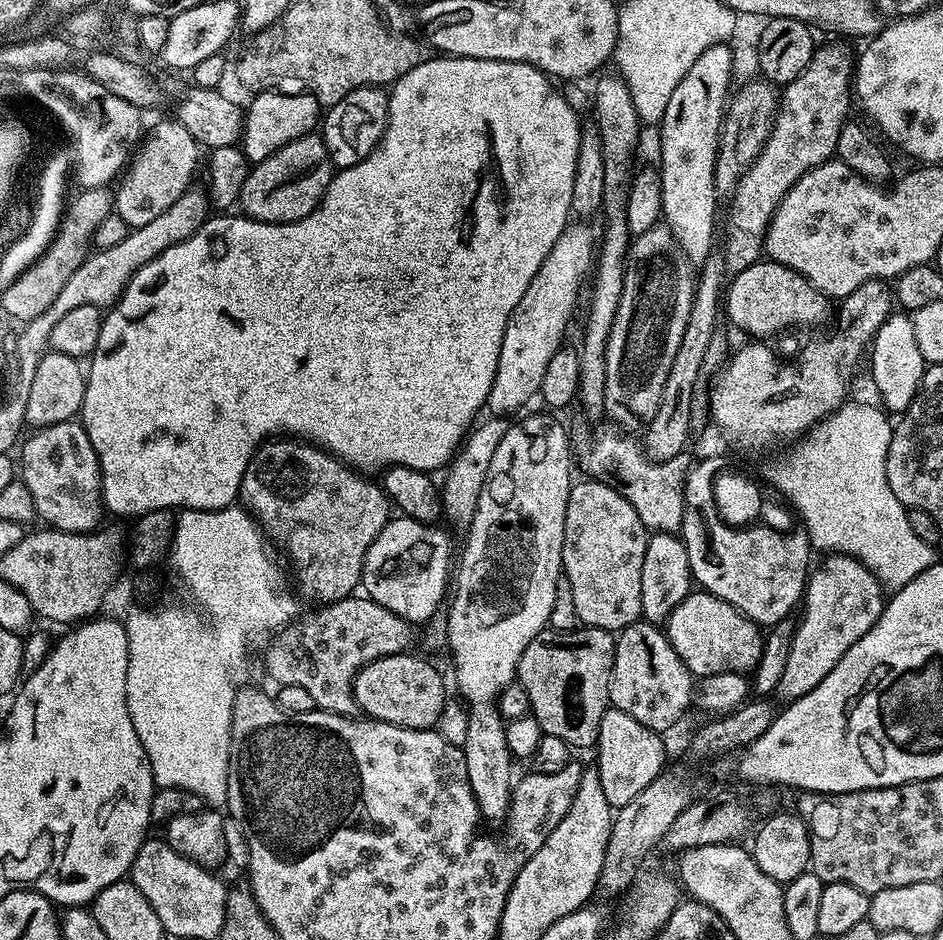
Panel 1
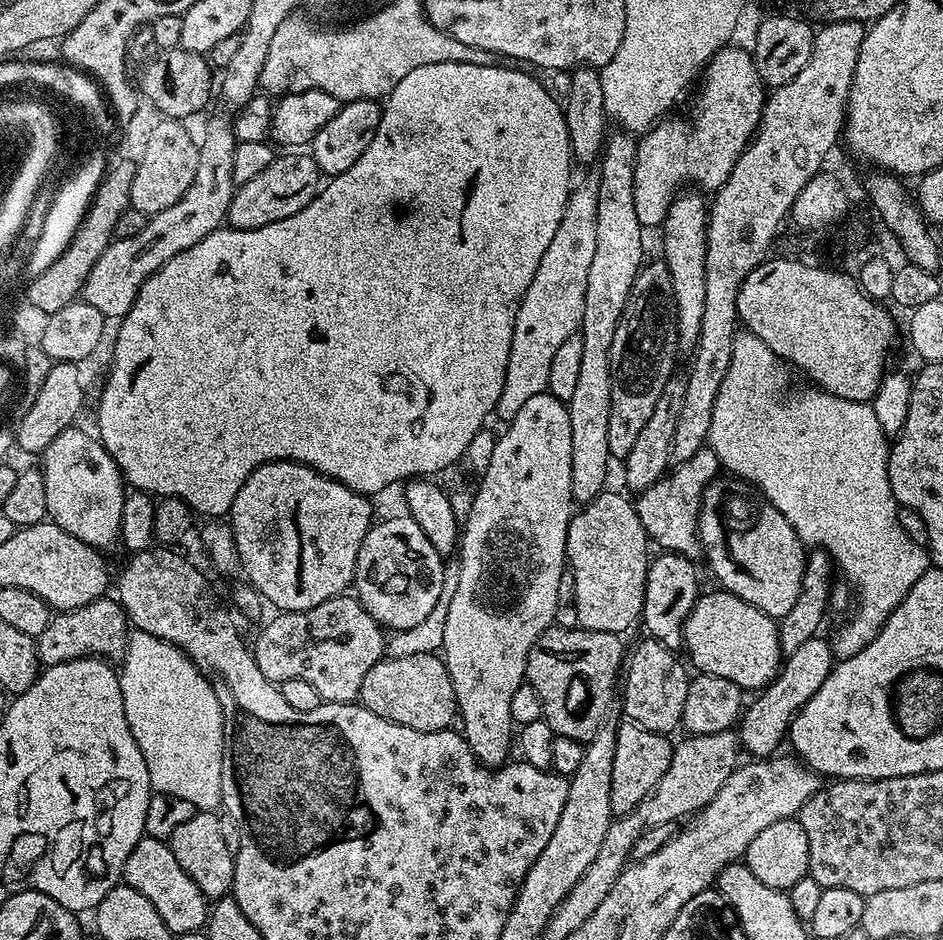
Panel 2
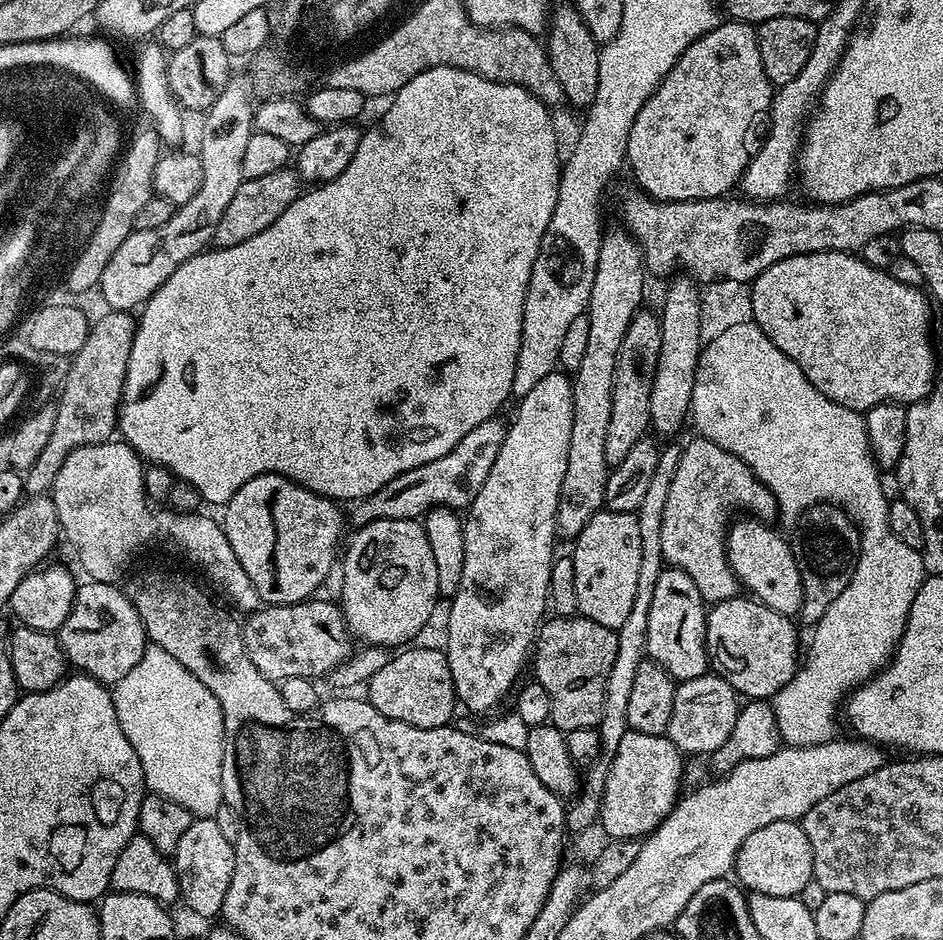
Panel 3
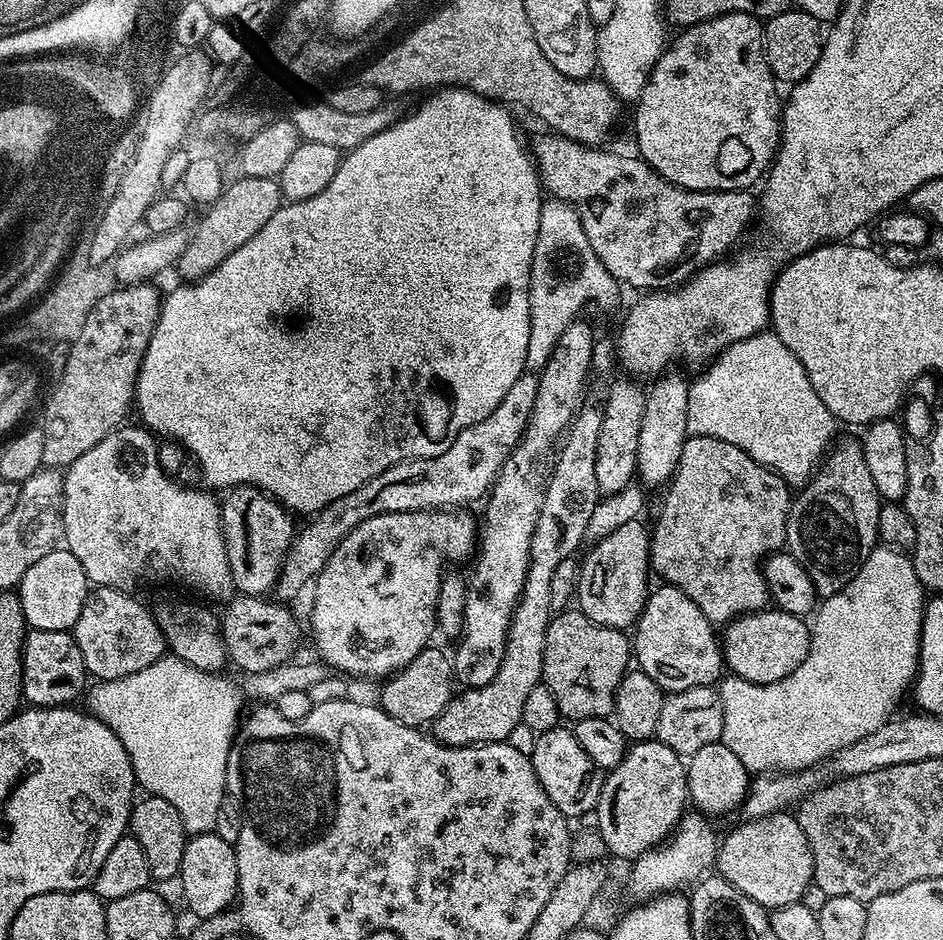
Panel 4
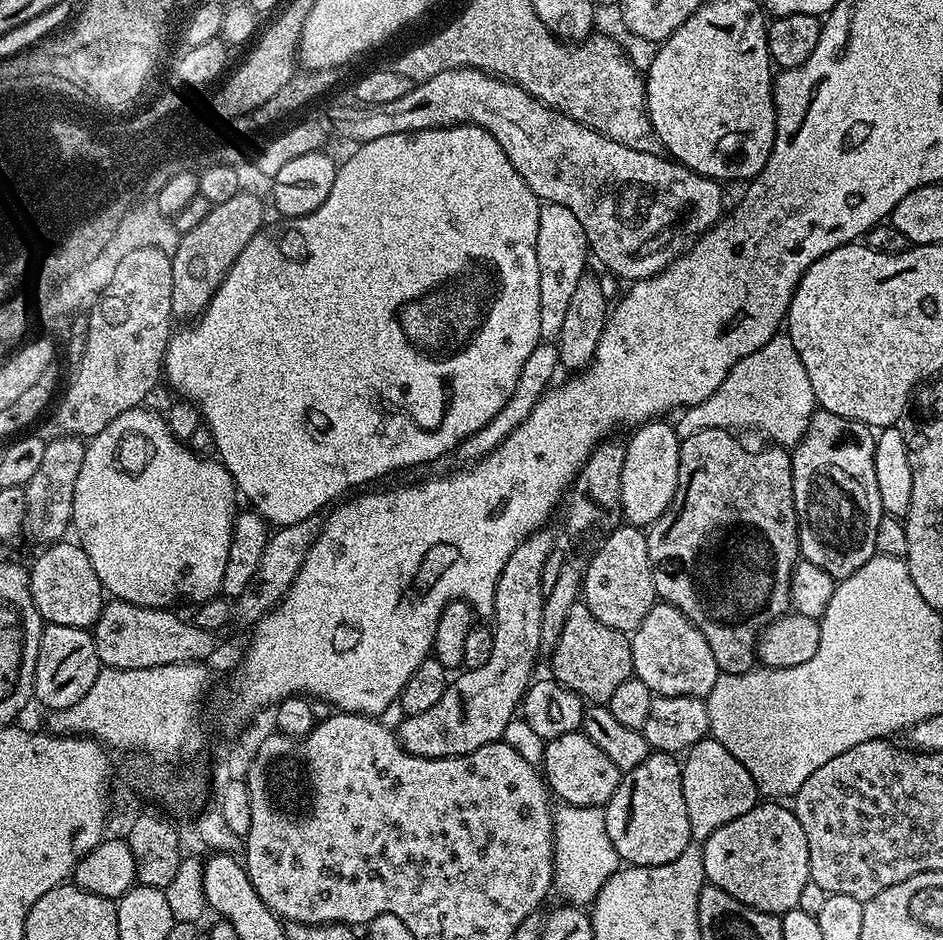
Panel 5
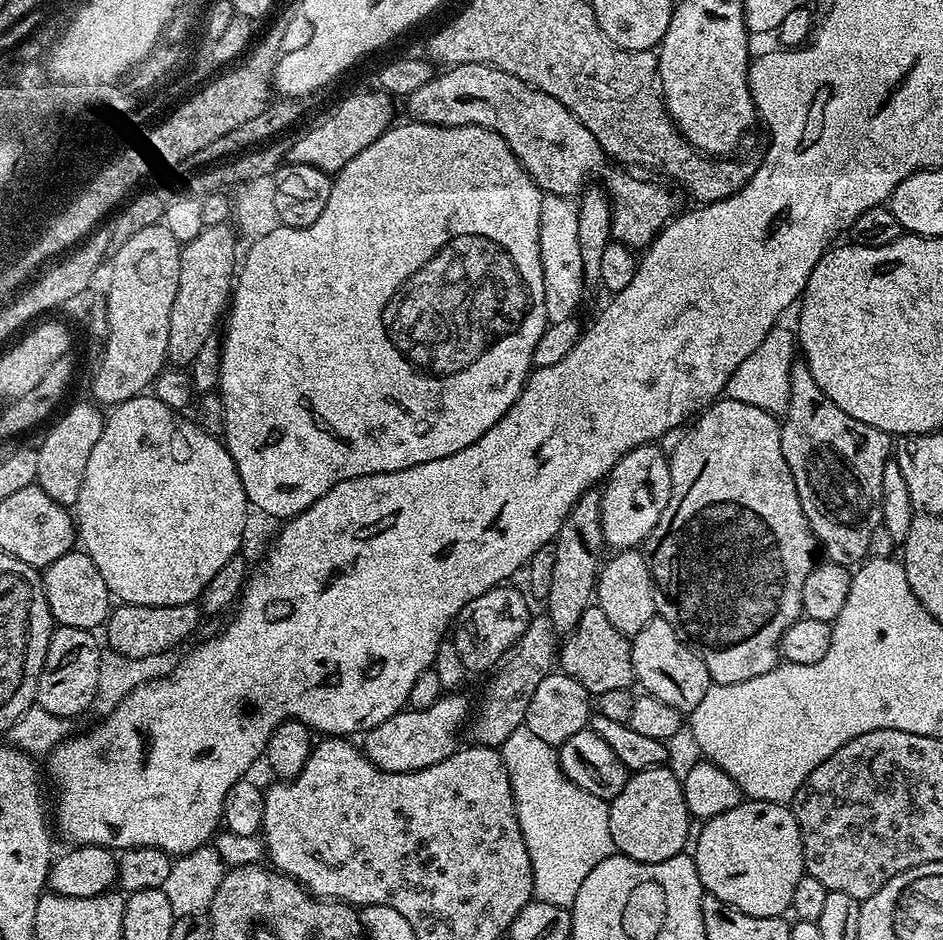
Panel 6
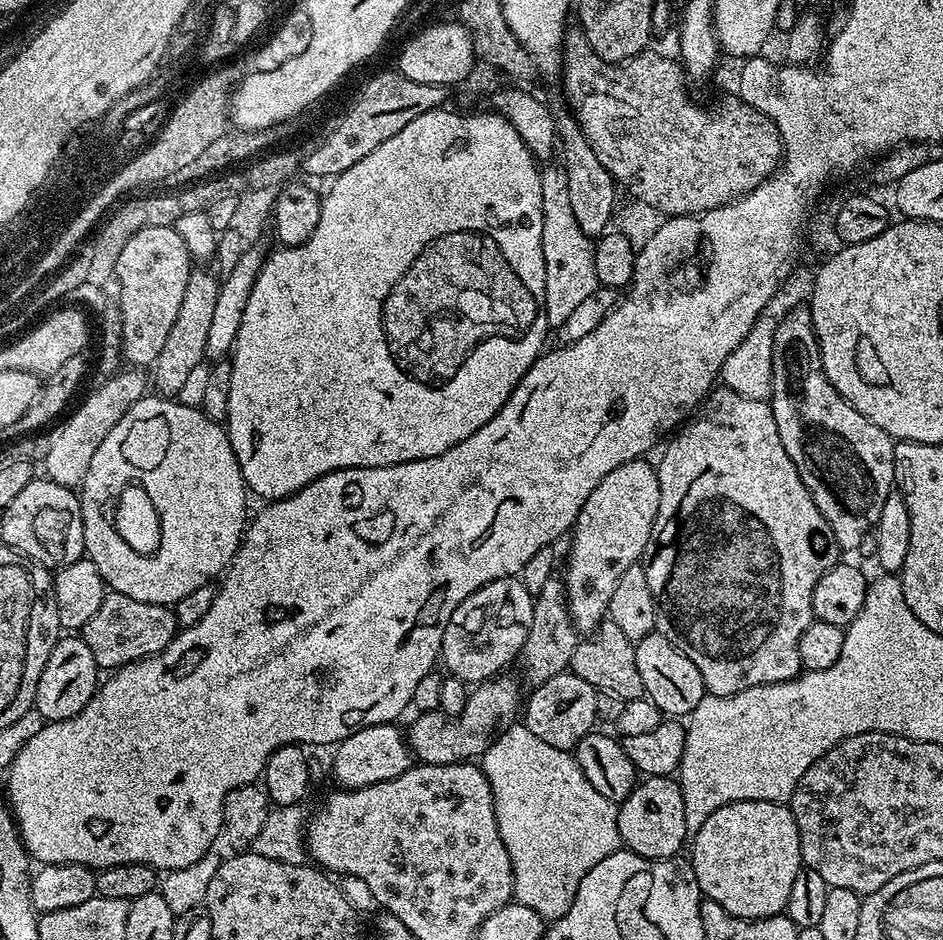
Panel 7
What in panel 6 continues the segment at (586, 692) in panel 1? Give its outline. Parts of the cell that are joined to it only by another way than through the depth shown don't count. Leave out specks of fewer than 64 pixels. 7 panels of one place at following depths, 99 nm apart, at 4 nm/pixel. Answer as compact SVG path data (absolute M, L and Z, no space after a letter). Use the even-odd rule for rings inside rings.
M590 606L582 618L578 618L572 631L563 637L558 648L558 668L577 680L590 694L631 689L634 684L631 639L614 630L614 625L606 619L606 614L602 614L600 608Z

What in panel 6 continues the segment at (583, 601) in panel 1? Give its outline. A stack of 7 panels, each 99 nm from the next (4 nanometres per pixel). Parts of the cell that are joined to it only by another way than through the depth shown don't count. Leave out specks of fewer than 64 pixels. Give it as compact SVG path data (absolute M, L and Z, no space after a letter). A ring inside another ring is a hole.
M625 548L613 551L611 555L608 561L603 561L597 575L594 604L602 610L602 614L606 614L606 619L614 625L614 630L631 638L656 615L654 582L650 578L648 558L643 551Z

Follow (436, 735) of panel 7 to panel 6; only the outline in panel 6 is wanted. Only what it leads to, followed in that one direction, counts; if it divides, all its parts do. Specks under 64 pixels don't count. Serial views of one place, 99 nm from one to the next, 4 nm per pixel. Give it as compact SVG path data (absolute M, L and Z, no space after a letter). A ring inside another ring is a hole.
M544 614L533 615L510 655L495 669L496 677L485 686L484 693L480 696L480 705L477 708L475 705L470 720L471 743L482 748L499 749L506 738L514 734L514 730L522 727L530 698L534 698L534 690L538 690L538 682L552 673L557 660L558 633L553 628L552 621Z

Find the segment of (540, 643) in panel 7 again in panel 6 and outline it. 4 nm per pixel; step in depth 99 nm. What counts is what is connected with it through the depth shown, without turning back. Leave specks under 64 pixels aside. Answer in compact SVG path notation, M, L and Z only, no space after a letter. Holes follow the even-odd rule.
M596 490L583 492L570 514L566 514L554 541L554 575L550 578L546 615L560 634L571 632L578 618L582 618L582 614L594 600L596 578L602 567L601 561L596 561L596 555L606 548L600 525L600 497L601 493Z

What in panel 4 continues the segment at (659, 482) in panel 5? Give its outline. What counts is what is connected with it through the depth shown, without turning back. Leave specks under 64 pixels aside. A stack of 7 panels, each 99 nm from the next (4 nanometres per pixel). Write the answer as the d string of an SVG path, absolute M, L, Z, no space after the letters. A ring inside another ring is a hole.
M672 370L661 375L653 384L656 385L653 388L649 387L644 397L642 431L638 434L638 466L636 467L639 483L649 489L656 488L659 484L667 485L671 481L678 462L682 458L684 443L689 438L686 430L689 381L683 380L676 370Z

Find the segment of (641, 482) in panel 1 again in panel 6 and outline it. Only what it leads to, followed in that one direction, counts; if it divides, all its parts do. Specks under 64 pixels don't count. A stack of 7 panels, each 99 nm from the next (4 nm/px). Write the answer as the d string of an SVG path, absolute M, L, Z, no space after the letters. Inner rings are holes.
M727 398L717 399L695 417L694 423L685 431L682 442L670 454L670 502L662 510L662 518L658 518L658 526L648 535L642 548L648 558L650 578L656 591L656 615L673 624L696 649L708 671L708 678L714 684L733 684L746 682L750 678L758 678L758 674L766 674L781 663L780 639L784 631L799 620L802 606L802 585L806 583L806 574L814 567L812 555L818 552L816 535L810 530L806 514L802 510L800 495L794 482L794 474L790 474L790 466L782 454L782 438L780 437L781 421L765 408L750 406L746 402L738 402Z

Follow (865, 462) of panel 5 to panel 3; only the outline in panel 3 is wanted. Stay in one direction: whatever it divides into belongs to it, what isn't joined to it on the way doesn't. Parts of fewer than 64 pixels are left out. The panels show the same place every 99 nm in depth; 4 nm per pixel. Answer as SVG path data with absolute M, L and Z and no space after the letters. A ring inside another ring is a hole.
M813 504L804 509L799 521L800 528L796 537L791 537L792 552L796 555L798 562L798 574L802 578L802 606L800 607L799 619L804 619L808 626L814 626L830 610L830 605L842 590L850 582L850 578L856 569L856 560L860 557L860 530L852 523L843 507L835 504Z

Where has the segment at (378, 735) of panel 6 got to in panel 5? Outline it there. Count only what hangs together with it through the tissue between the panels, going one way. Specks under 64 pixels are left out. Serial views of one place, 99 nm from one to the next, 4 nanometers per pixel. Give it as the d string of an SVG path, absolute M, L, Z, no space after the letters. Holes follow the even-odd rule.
M541 530L527 536L510 554L510 562L502 570L496 583L496 595L492 597L492 612L496 616L496 628L491 629L492 649L489 656L481 664L469 667L460 677L453 679L447 690L438 698L435 706L422 714L404 716L398 727L398 739L405 752L418 758L454 758L462 754L470 754L487 744L495 744L503 737L506 726L517 715L521 707L528 685L534 679L532 671L536 668L536 658L541 657L540 638L542 636L542 606L545 593L542 590L542 566L546 566L546 558L554 550L552 536L548 530Z

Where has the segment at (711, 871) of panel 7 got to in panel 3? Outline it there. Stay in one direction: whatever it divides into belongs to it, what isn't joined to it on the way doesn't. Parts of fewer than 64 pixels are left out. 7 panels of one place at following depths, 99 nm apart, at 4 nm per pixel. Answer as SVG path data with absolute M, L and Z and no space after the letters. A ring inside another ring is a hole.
M783 820L782 822L770 822L770 826L762 826L762 830L754 830L754 834L750 834L750 838L746 838L746 842L742 842L742 846L736 851L734 876L749 893L799 897L803 888L812 881L810 838L806 838L803 823Z

